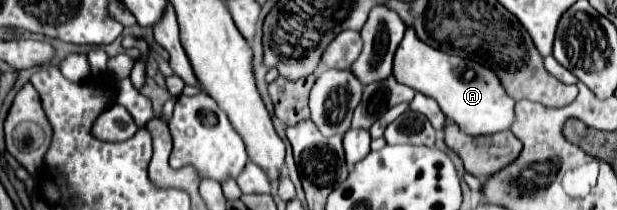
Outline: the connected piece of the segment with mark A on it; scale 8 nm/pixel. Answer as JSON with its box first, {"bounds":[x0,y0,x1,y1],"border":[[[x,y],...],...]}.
{"bounds":[394,26,514,136],"border":[[[412,26],[406,28],[404,40],[400,42],[394,56],[394,78],[396,82],[410,86],[424,96],[430,96],[438,102],[440,110],[448,120],[460,126],[462,132],[470,136],[494,134],[500,130],[510,130],[514,118],[514,100],[504,94],[500,80],[492,70],[480,66],[478,62],[464,60],[460,56],[444,54],[428,44],[424,44]]]}

